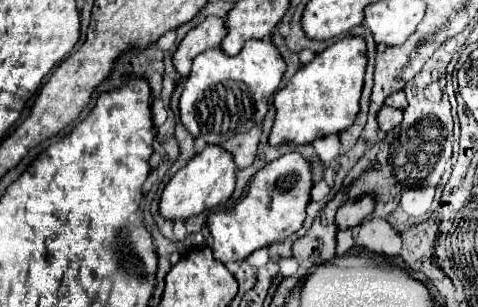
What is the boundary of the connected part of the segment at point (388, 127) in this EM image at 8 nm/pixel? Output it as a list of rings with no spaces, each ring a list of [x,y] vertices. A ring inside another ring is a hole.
[[[384,105],[380,111],[378,111],[378,125],[382,131],[392,131],[394,127],[398,127],[402,123],[402,111],[400,109],[394,109],[394,107],[388,107]]]

